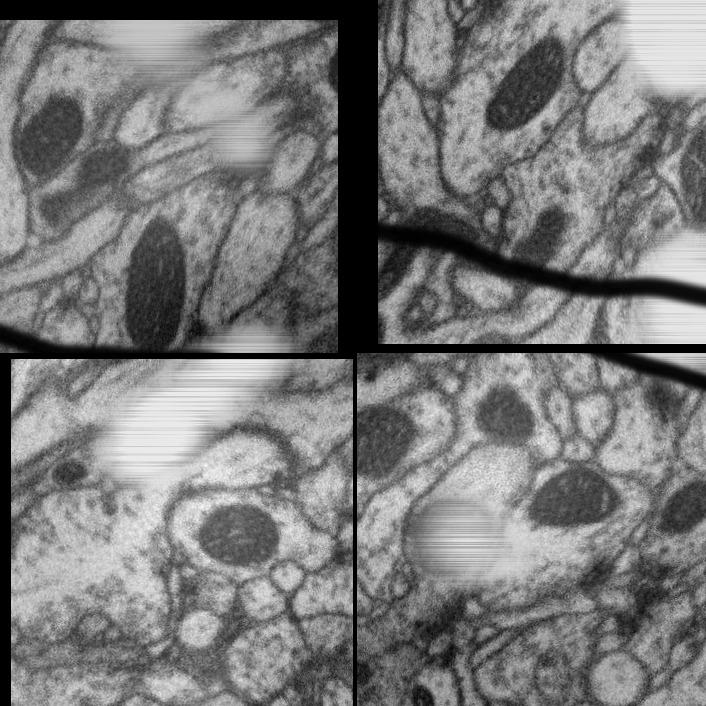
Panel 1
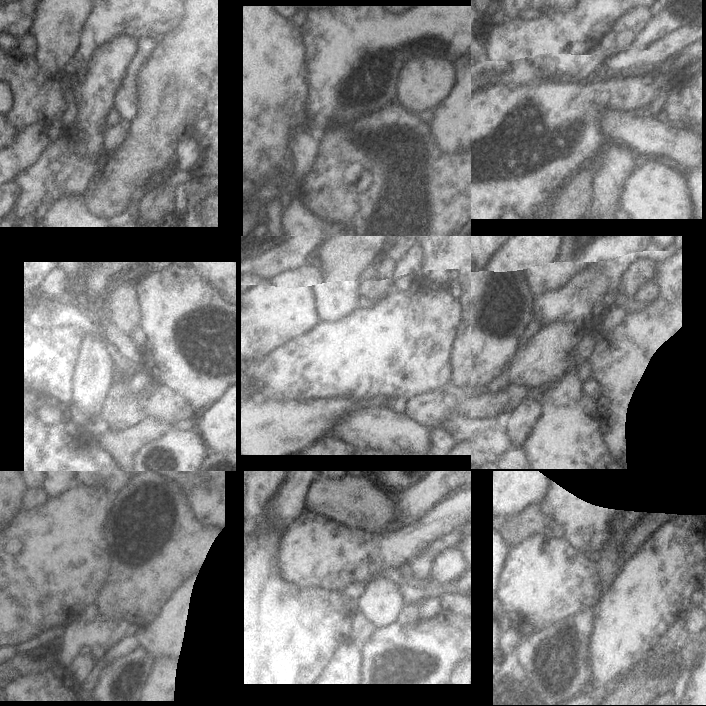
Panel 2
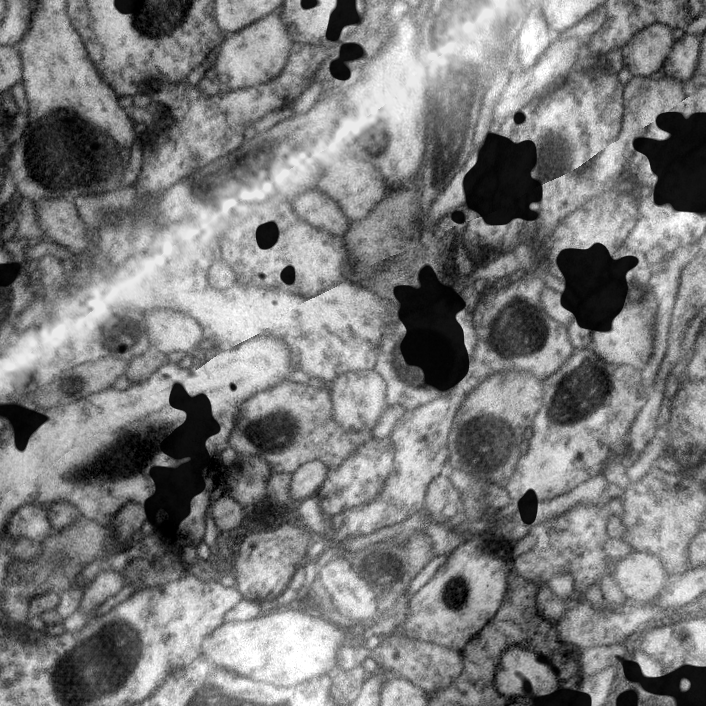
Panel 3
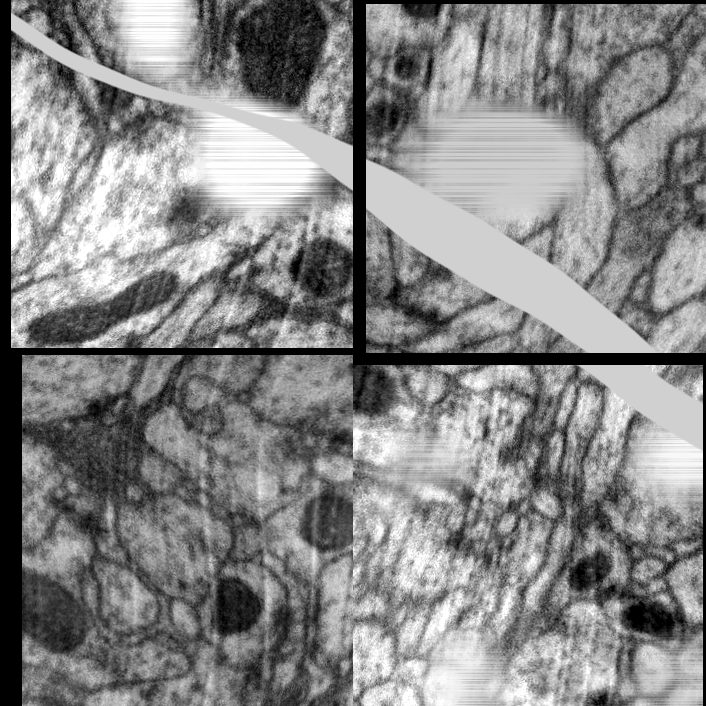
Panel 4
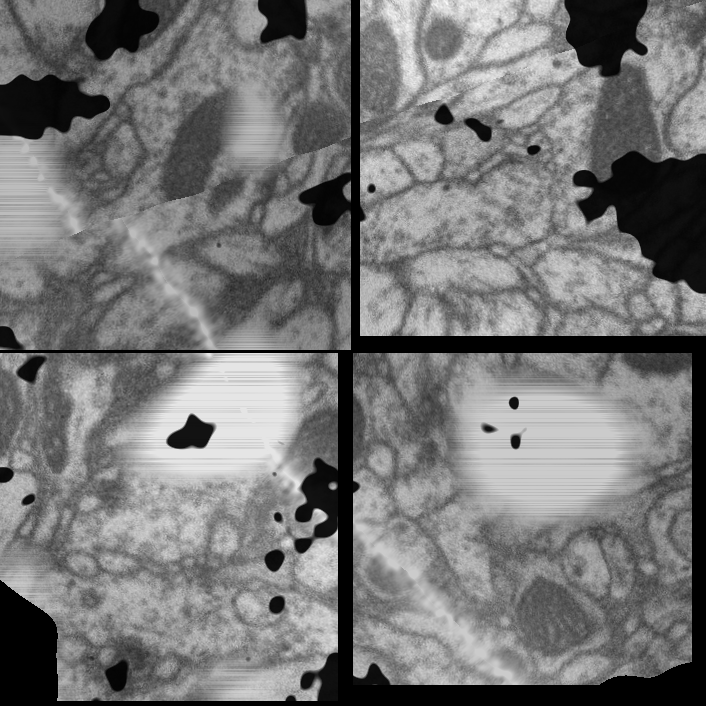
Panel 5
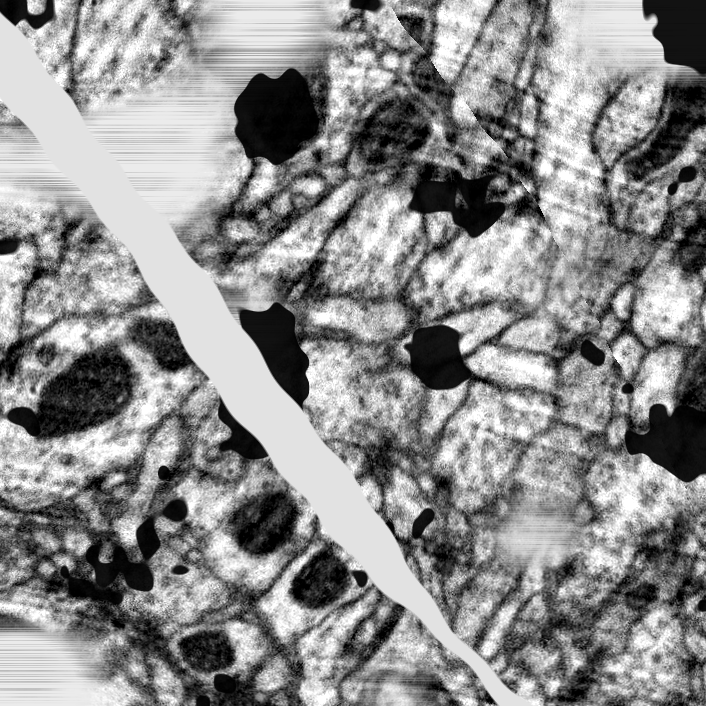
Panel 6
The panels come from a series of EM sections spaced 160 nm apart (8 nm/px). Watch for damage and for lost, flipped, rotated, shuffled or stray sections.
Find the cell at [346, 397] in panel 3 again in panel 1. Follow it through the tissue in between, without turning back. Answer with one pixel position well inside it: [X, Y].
[322, 492]

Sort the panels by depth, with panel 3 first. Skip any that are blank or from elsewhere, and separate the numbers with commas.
3, 1, 5, 2, 6, 4

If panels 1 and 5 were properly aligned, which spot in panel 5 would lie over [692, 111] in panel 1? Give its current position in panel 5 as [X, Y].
[326, 33]

